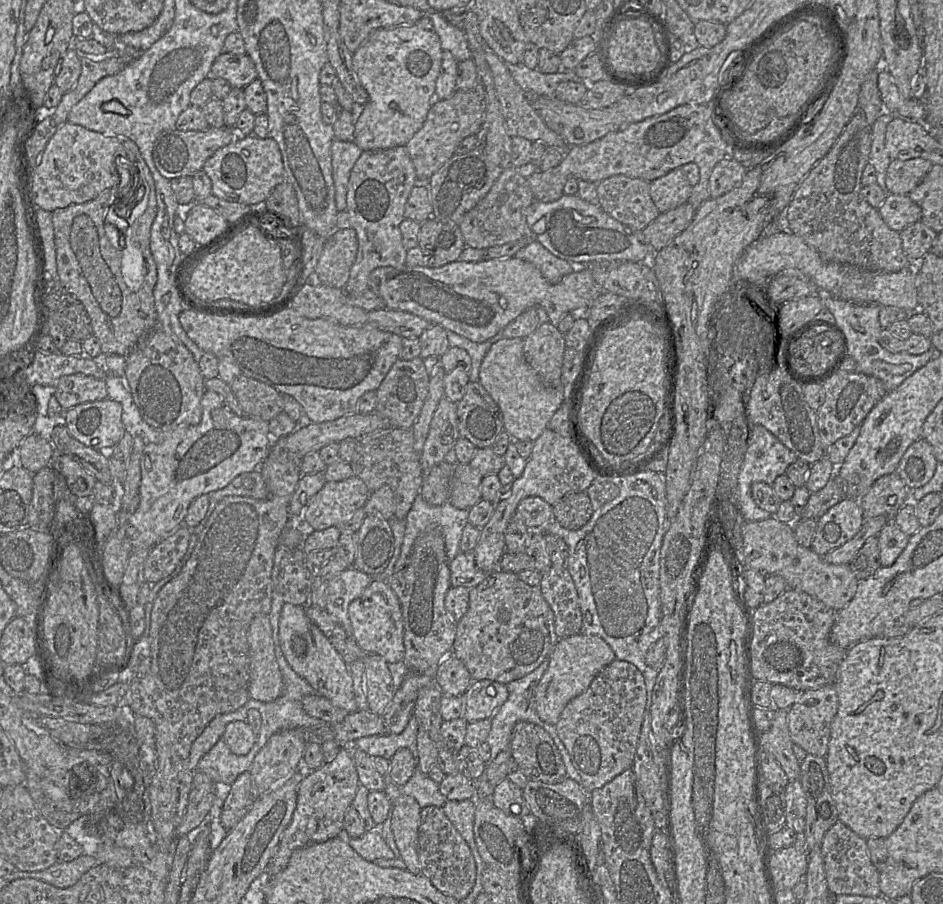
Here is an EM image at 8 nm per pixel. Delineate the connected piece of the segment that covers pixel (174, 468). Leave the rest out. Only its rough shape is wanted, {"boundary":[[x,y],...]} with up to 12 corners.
{"boundary":[[212,420],[164,431],[140,459],[140,502],[118,526],[133,550],[178,527],[191,502],[259,469],[269,422]]}

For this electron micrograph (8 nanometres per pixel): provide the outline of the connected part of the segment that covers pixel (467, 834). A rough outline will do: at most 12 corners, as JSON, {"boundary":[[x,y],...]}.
{"boundary":[[474,799],[448,800],[442,809],[468,844],[476,876],[485,864],[473,832]]}

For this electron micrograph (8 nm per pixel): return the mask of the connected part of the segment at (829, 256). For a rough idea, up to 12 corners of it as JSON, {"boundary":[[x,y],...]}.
{"boundary":[[857,109],[782,216],[825,261],[912,264],[861,193],[872,128]]}

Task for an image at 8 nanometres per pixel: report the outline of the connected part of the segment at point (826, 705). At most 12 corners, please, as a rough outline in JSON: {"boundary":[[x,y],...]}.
{"boundary":[[834,684],[800,691],[788,709],[793,744],[824,757],[838,711]]}

